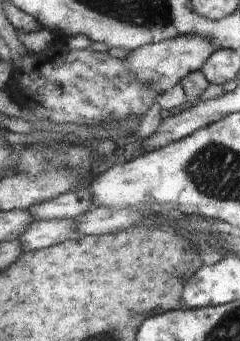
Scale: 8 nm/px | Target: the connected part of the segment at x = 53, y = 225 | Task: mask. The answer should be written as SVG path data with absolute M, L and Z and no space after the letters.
M71 218L37 220L20 239L23 241L25 252L38 251L65 243L73 234L74 220Z

